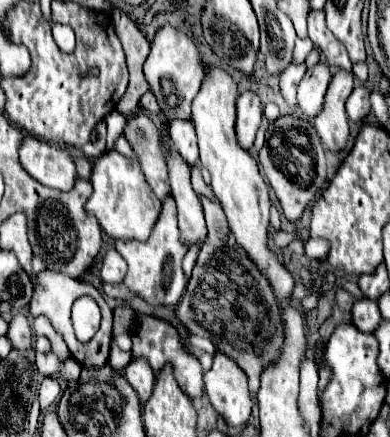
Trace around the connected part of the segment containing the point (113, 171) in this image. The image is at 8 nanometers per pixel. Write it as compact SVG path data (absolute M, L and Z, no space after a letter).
M106 151L102 153L92 167L90 183L94 187L86 211L88 215L96 217L102 231L112 239L138 239L146 241L150 237L150 231L158 219L162 201L154 195L150 185L144 179L144 173L136 159L124 157L118 151Z

